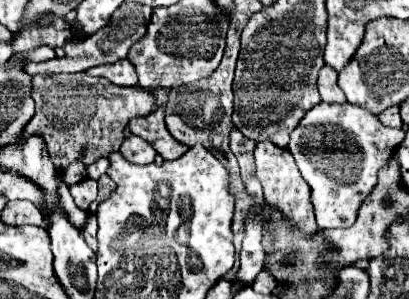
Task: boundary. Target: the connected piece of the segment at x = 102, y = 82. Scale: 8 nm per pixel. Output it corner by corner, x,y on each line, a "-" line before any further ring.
85,72
35,76
33,100
35,116
25,126
25,132
43,134
57,172
63,172
65,166
75,160
83,148
87,150
85,164
95,162
99,156
109,156
109,152
117,152
125,140
123,130
129,120
153,112
157,102
153,90
145,90
141,86
121,88
107,78
93,78

